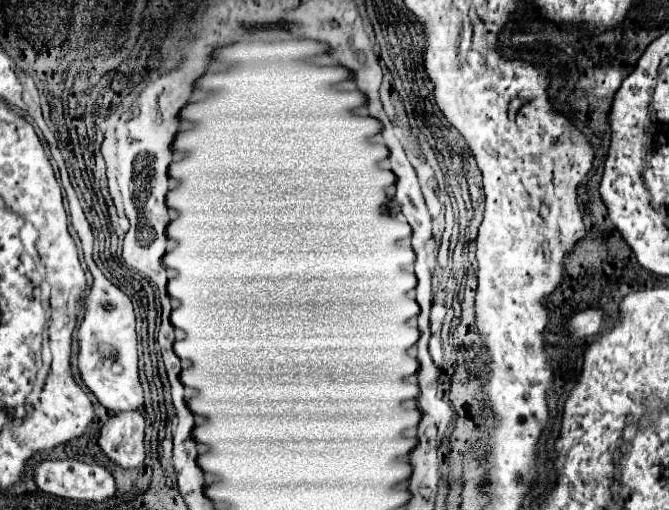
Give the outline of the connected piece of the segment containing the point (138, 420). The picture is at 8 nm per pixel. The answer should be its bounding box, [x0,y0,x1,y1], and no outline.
[99,411,145,469]

